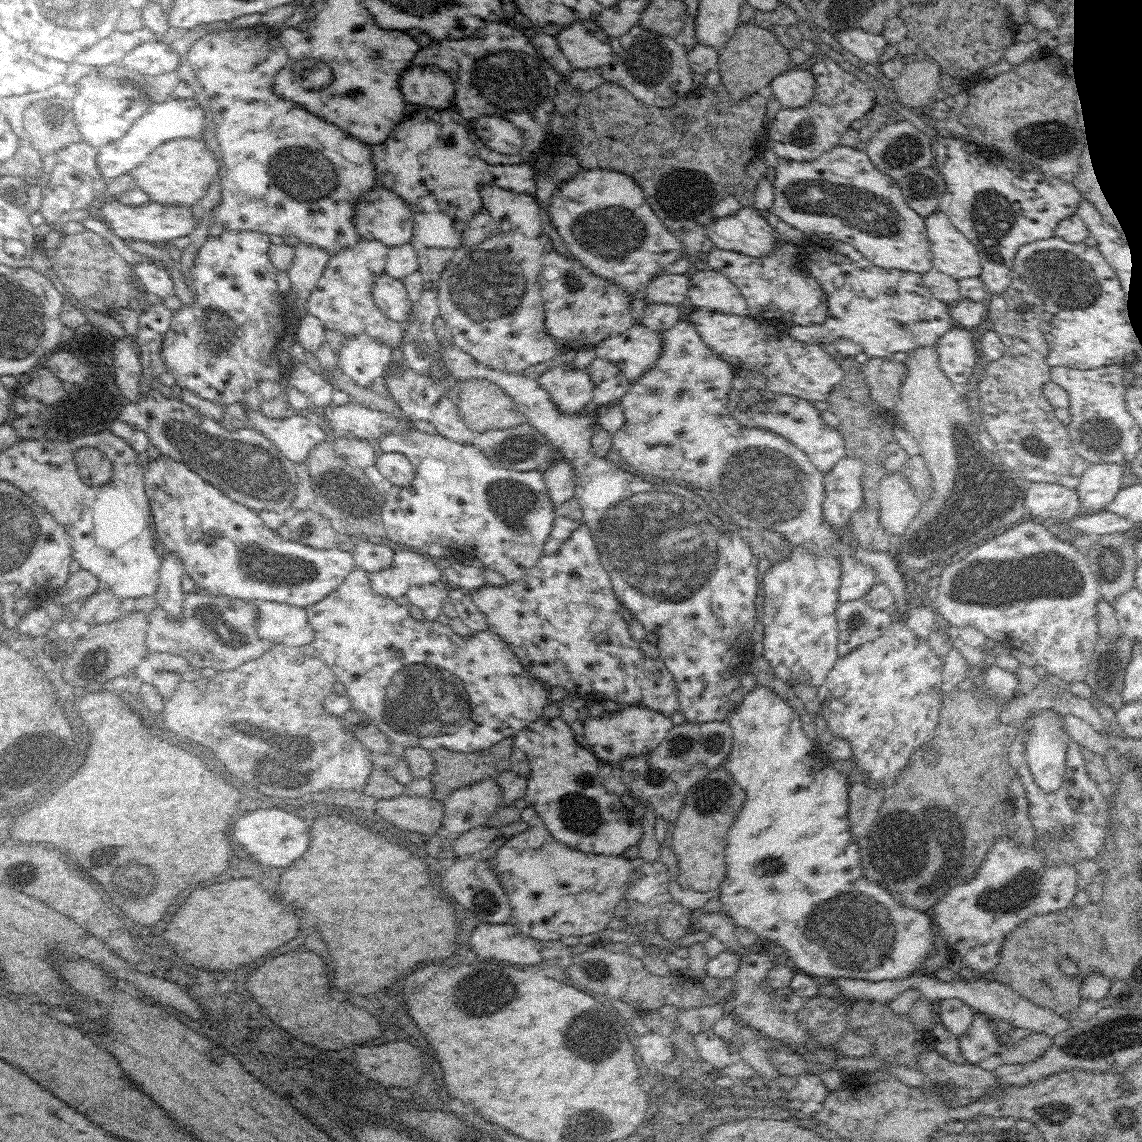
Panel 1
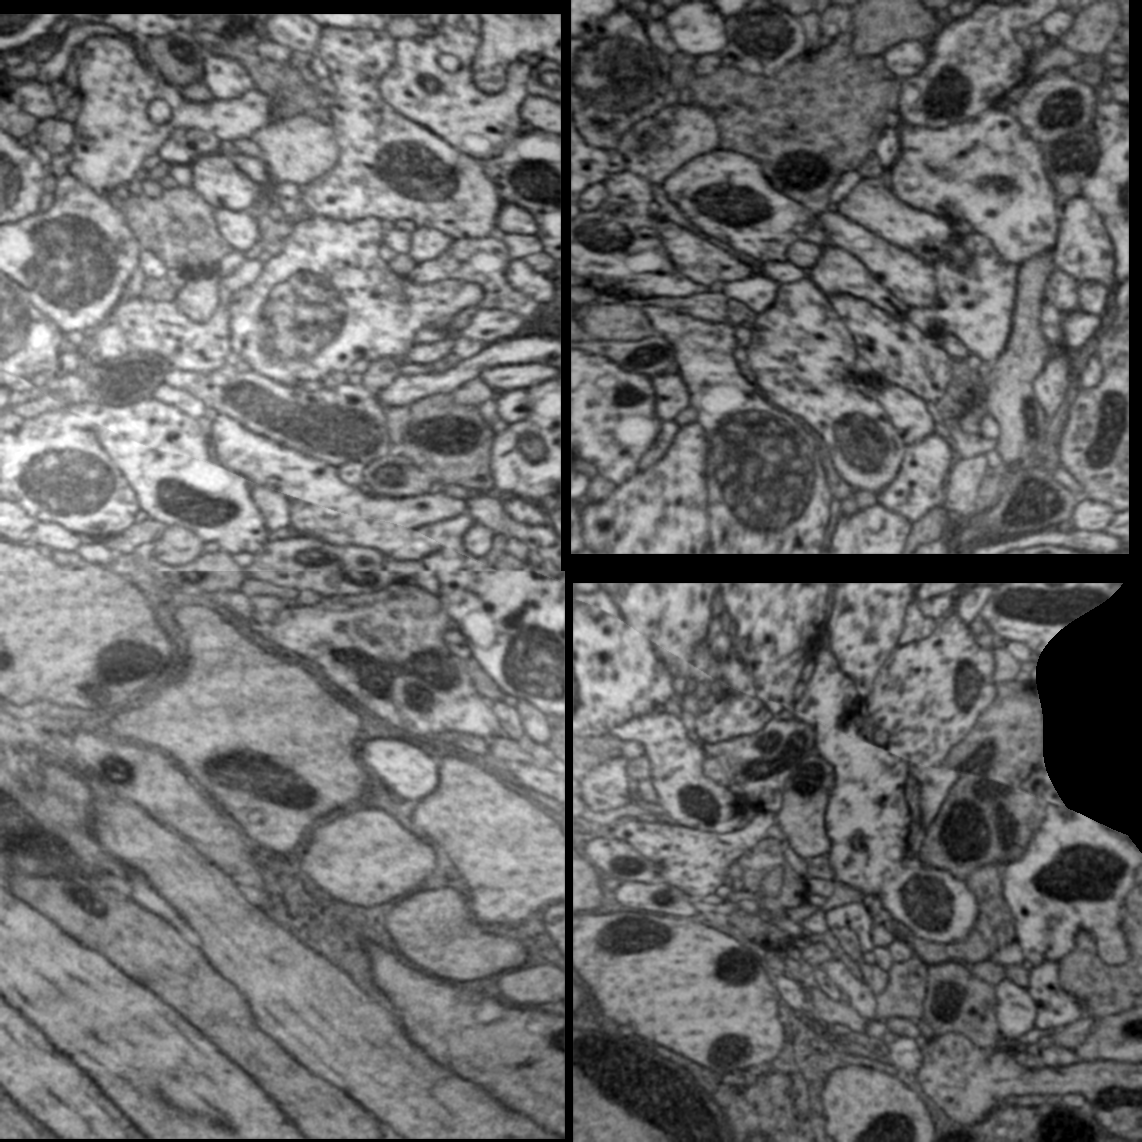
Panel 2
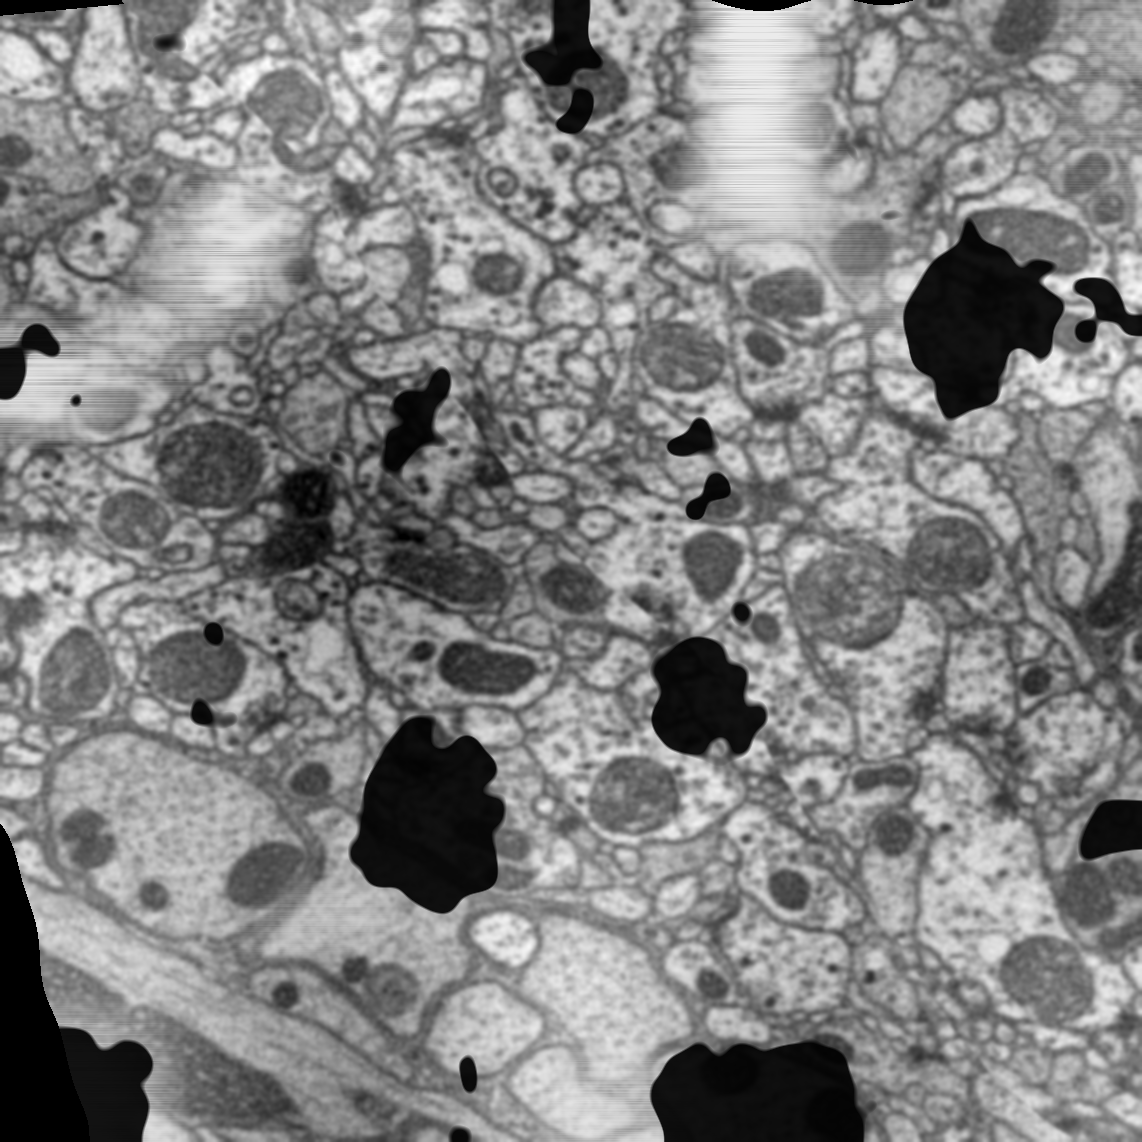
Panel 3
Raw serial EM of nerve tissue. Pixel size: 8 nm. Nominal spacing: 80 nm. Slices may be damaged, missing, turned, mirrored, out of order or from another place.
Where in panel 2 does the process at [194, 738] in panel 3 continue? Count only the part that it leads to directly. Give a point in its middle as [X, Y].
[53, 534]

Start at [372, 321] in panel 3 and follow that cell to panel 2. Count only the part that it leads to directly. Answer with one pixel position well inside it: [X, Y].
[304, 148]

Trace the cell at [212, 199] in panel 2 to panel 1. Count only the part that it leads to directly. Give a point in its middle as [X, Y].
[146, 225]

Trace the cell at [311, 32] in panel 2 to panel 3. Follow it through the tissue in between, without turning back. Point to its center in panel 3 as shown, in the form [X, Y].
[351, 167]

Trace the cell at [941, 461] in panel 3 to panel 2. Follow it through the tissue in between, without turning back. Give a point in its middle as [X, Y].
[908, 413]

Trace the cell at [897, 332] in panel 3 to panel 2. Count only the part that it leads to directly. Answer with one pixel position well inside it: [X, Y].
[843, 273]

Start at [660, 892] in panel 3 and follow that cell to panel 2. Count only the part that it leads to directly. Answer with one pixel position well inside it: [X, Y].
[608, 789]

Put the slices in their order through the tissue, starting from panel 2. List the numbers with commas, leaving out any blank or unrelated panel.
2, 1, 3

